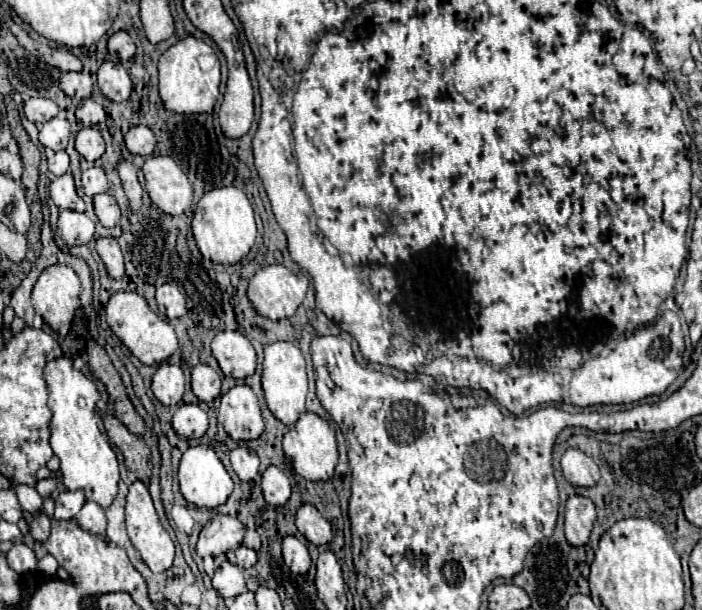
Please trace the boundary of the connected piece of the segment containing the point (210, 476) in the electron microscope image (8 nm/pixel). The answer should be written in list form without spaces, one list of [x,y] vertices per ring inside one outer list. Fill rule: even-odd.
[[[190,446],[178,466],[182,496],[204,508],[216,508],[232,494],[232,478],[210,446]]]

